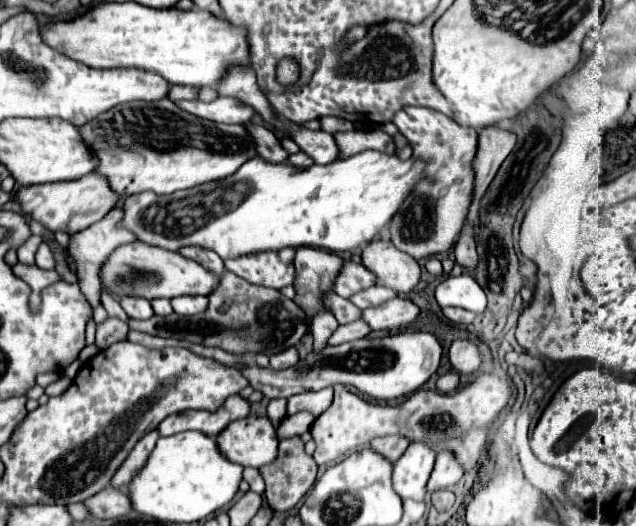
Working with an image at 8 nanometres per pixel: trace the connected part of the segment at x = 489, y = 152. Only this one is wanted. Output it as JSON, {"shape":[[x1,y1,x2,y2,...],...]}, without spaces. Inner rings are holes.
{"shape":[[486,127,480,129,478,135,478,151,472,161,474,167,474,193,472,193,472,205,470,213,478,213,478,203,484,197,488,185,492,183,498,167,502,161,510,155,514,149,516,135,508,131,500,131,498,127]]}

